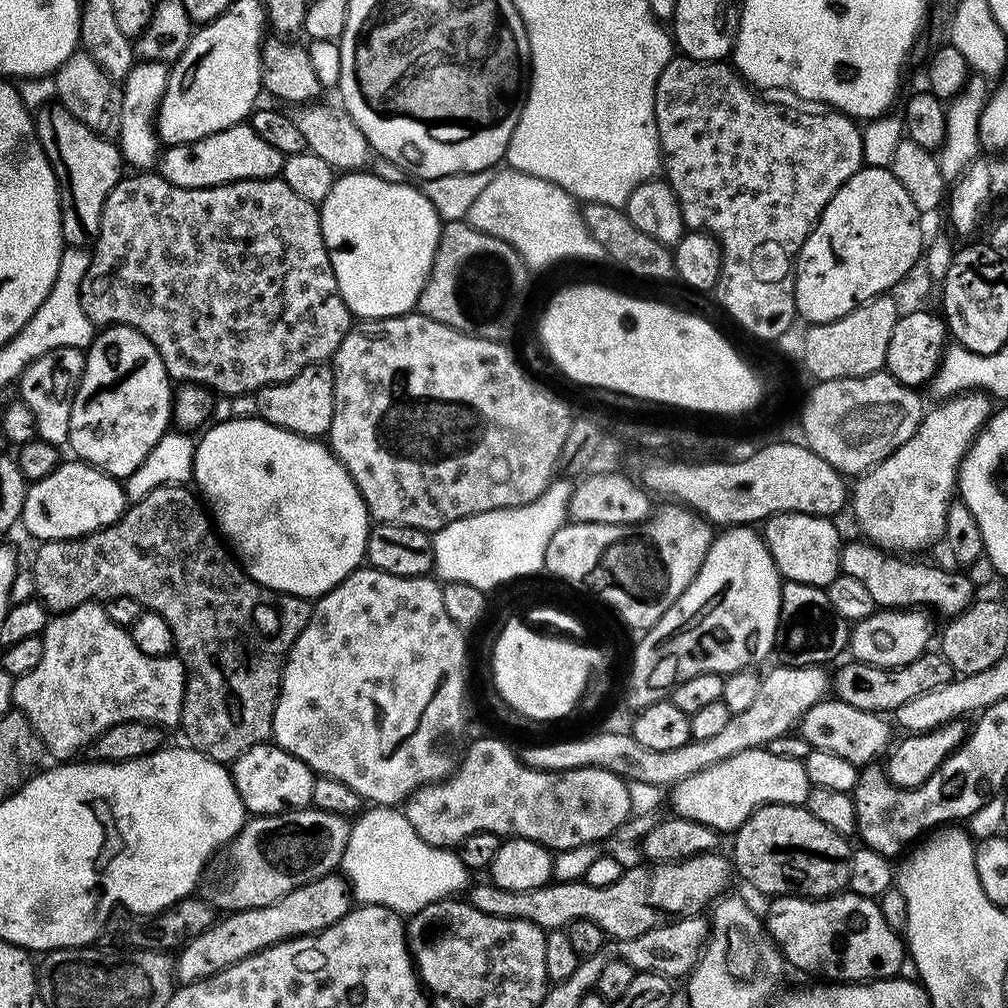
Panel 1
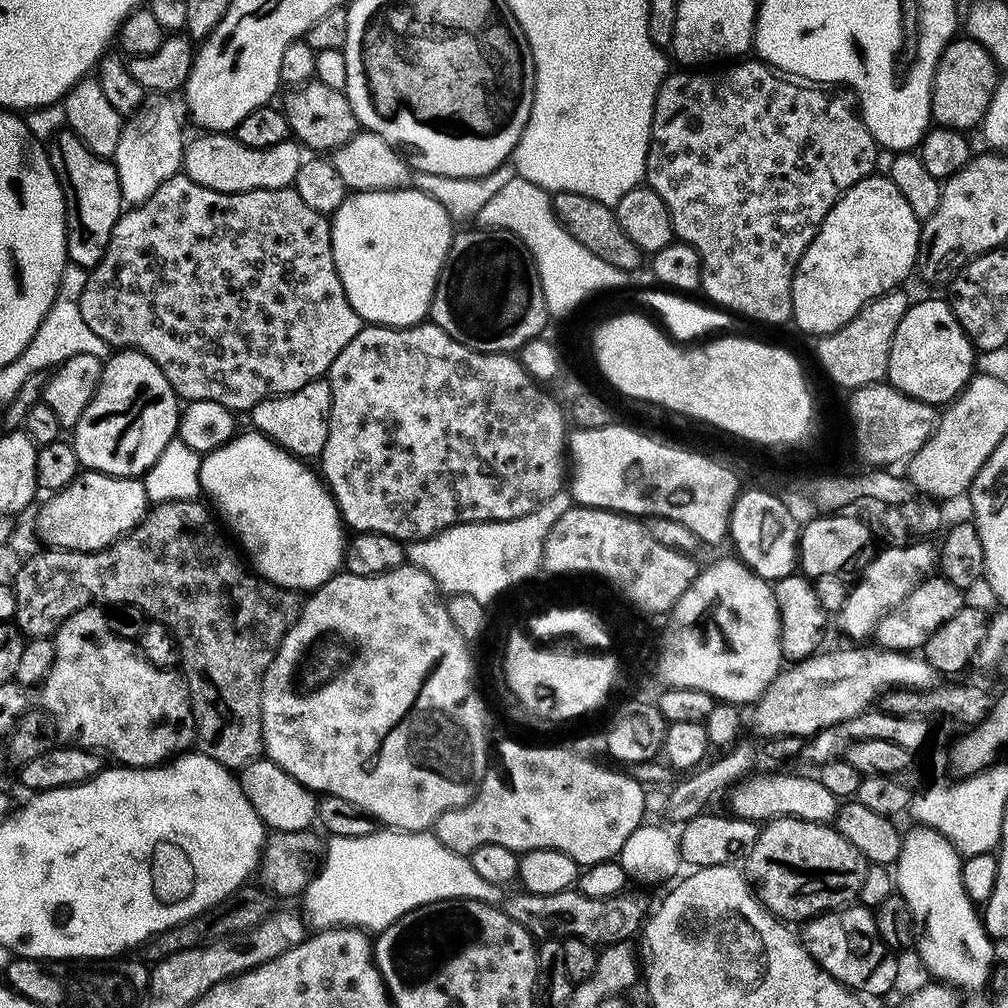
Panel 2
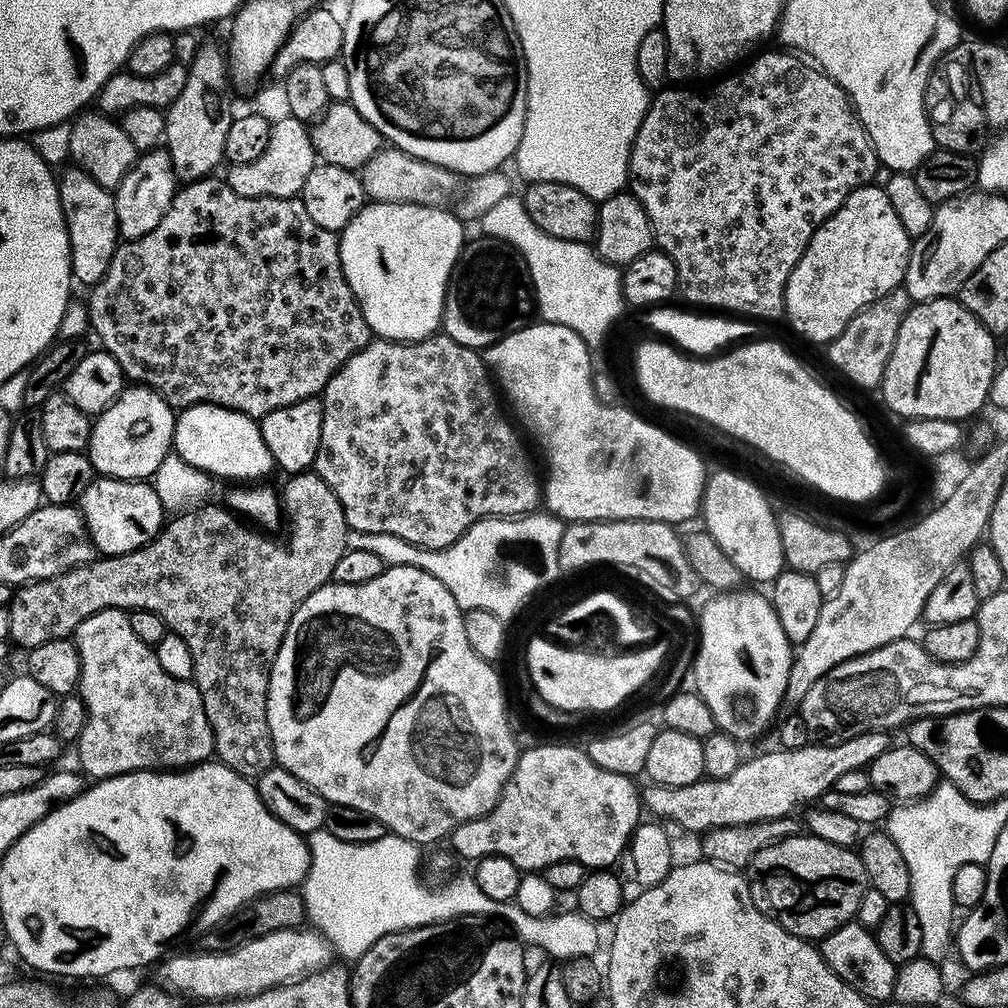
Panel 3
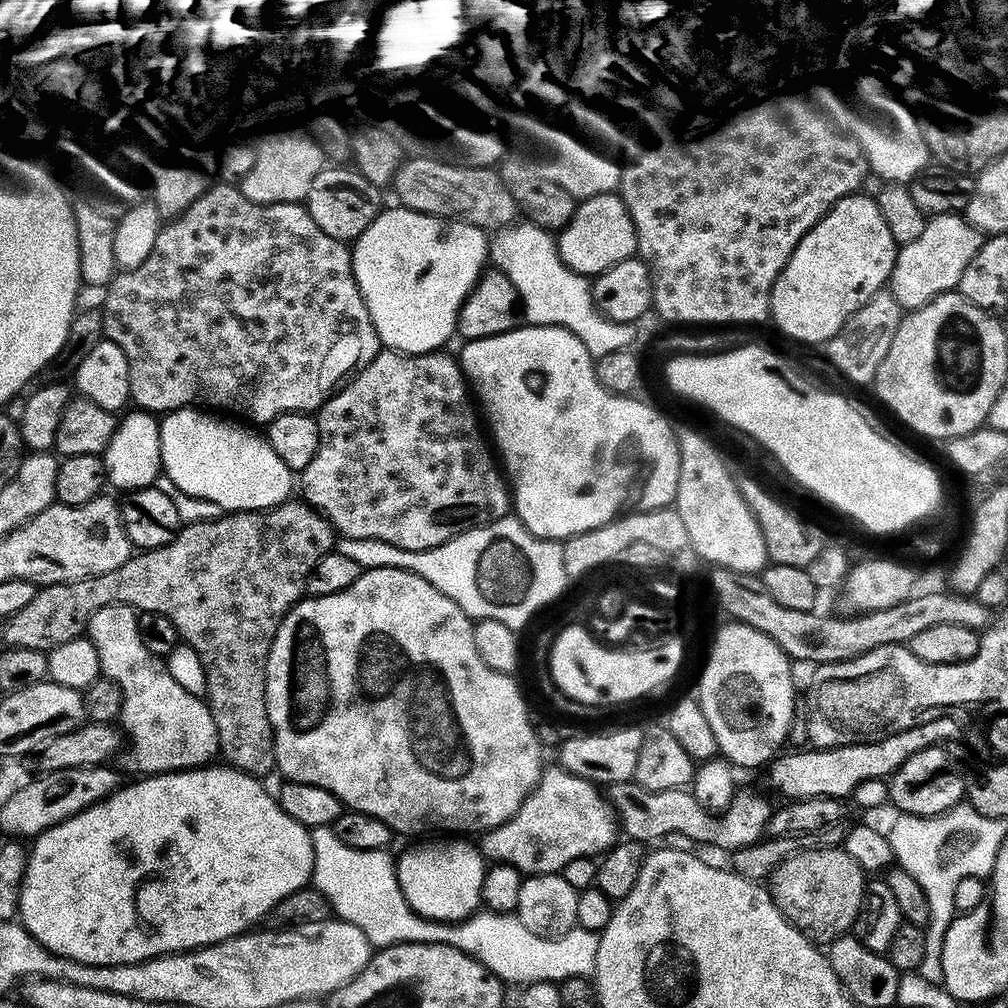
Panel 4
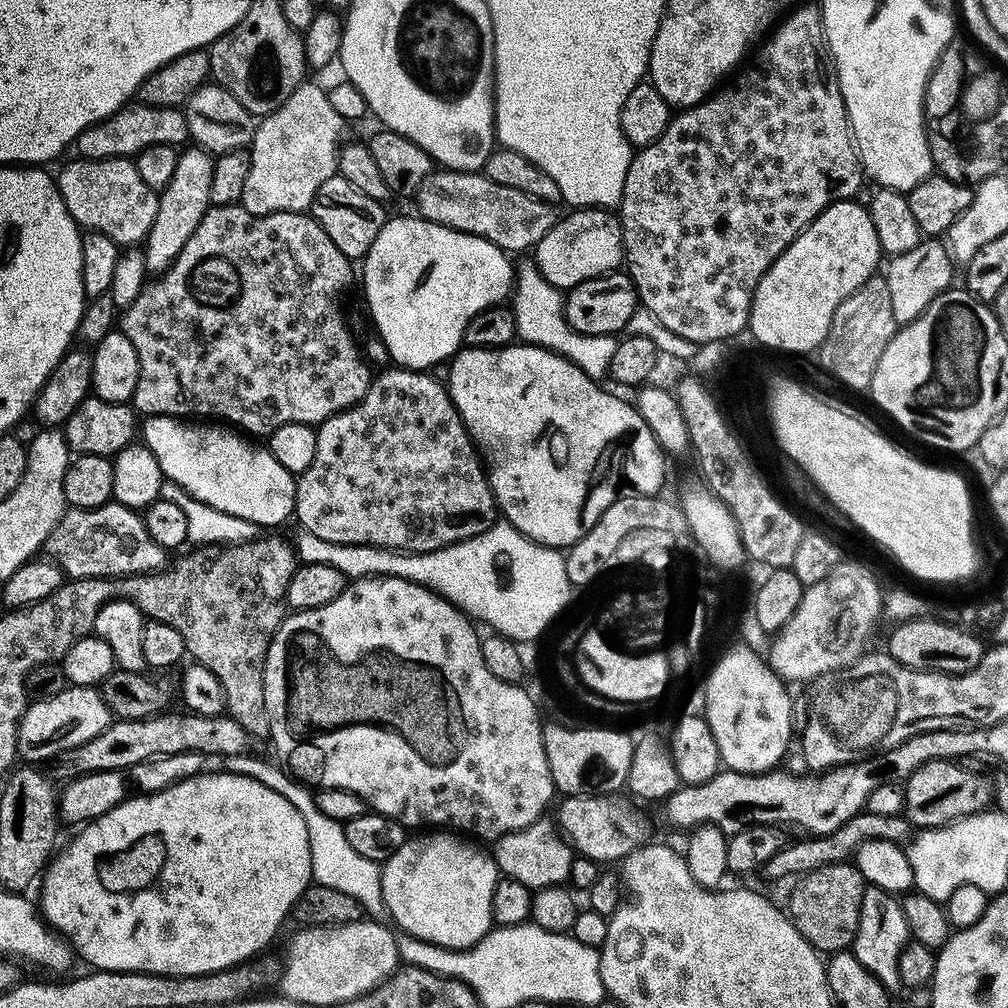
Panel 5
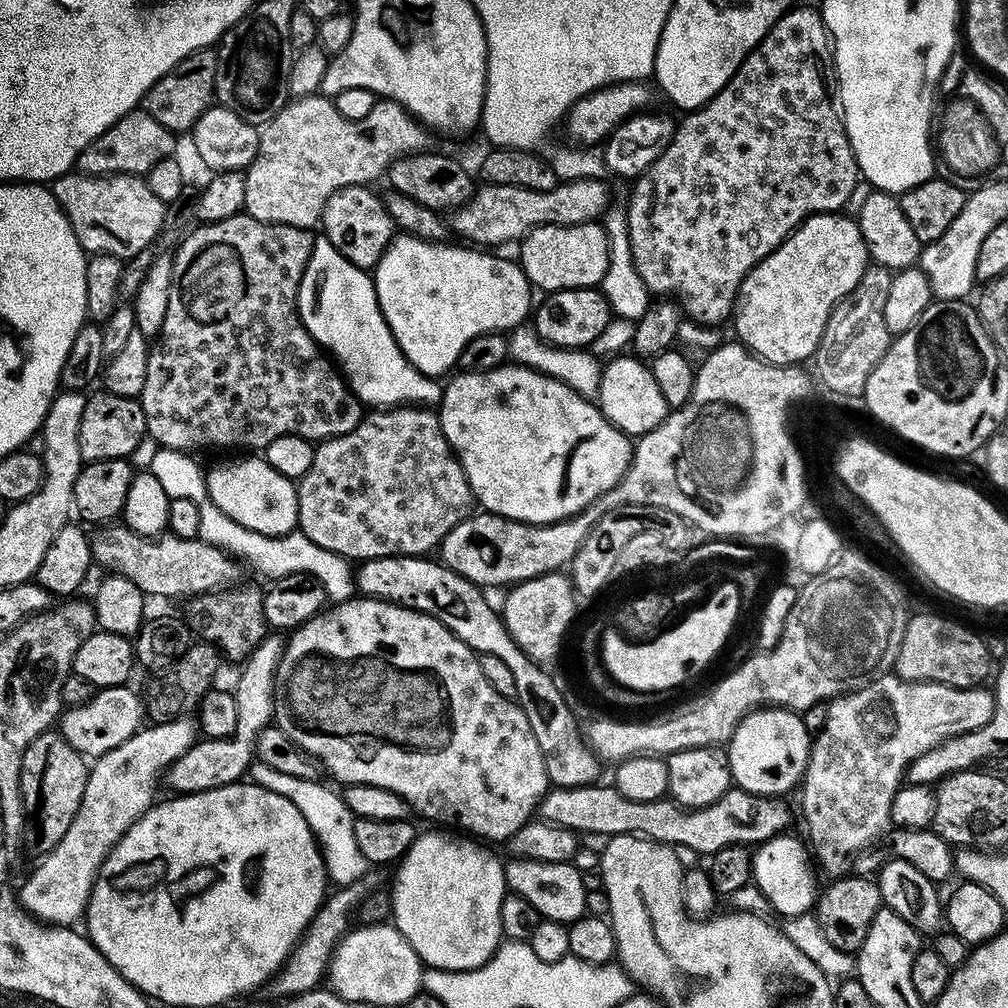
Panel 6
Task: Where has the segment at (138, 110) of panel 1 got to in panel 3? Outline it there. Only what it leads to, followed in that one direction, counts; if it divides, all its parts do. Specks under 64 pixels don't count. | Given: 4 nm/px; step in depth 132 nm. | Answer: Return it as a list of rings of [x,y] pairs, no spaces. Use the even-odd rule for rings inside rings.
[[[163,147],[153,148],[151,152],[137,155],[134,166],[122,178],[122,182],[114,190],[118,226],[124,240],[137,240],[142,234],[150,234],[158,222],[162,222],[162,214],[170,210],[170,202],[176,197],[178,181],[170,154]]]

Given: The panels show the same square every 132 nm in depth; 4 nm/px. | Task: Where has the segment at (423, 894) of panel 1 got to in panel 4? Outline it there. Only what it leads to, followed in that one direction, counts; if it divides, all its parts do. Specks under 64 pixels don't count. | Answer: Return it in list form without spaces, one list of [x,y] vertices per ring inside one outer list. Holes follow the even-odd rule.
[[[331,827],[314,828],[312,833],[312,880],[328,899],[337,917],[362,930],[373,949],[392,944],[452,944],[469,952],[494,973],[501,982],[527,986],[539,980],[559,982],[575,976],[591,977],[596,970],[599,935],[575,926],[568,932],[549,938],[532,933],[515,914],[477,911],[466,920],[441,922],[420,916],[406,902],[396,877],[396,860],[391,851],[350,850],[338,842]]]

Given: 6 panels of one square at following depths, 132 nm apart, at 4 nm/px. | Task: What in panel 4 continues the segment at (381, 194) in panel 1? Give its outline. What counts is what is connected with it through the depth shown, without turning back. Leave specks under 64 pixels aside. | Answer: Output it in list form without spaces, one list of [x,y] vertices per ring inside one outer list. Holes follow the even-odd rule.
[[[395,207],[380,211],[351,245],[354,274],[385,349],[409,354],[434,352],[443,349],[444,343],[454,336],[460,307],[481,272],[485,271],[490,240],[485,229],[467,224],[465,220],[427,216],[412,208]]]

